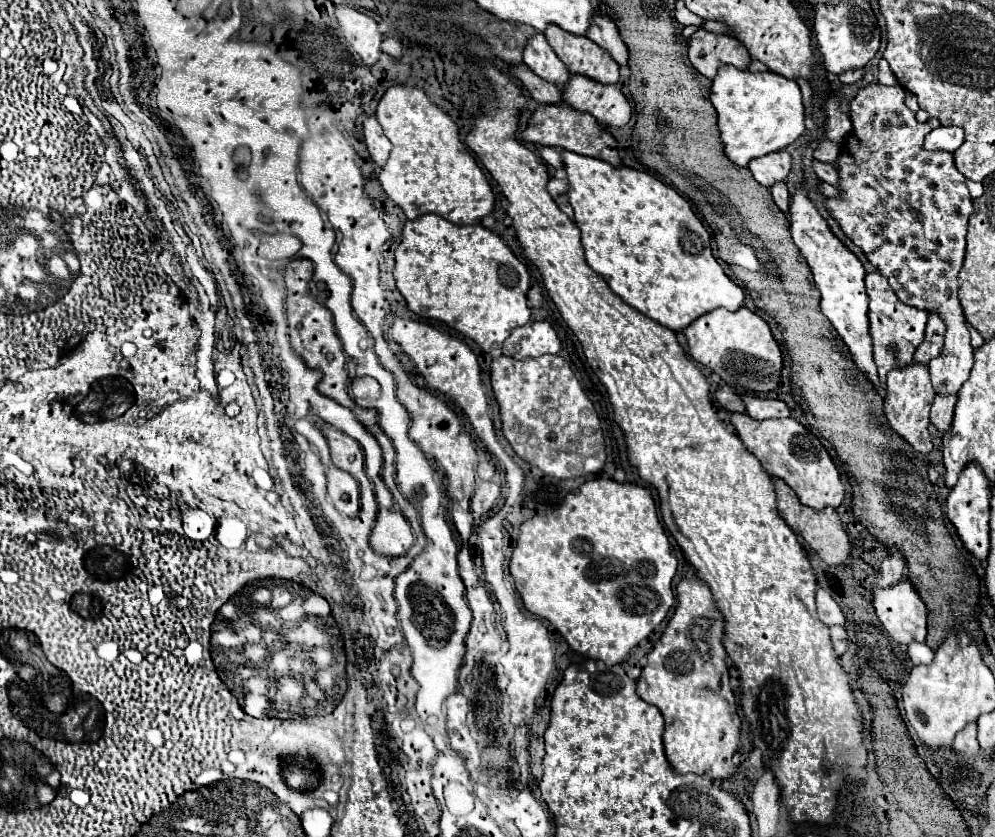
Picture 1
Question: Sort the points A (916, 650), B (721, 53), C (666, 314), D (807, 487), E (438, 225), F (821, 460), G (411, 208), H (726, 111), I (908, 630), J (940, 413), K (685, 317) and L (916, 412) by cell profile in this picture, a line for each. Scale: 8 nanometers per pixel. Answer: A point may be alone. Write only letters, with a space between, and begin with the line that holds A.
A
B
C K
D F
E
G
H
I
J
L

